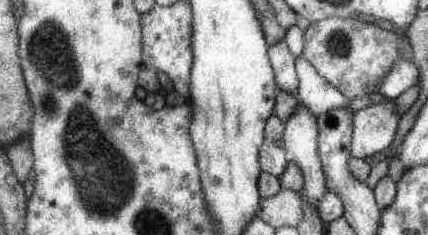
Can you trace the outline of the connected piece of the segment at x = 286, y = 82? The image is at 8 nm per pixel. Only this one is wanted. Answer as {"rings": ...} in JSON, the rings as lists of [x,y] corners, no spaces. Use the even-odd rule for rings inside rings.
{"rings":[[[277,40],[275,44],[271,45],[271,50],[268,53],[271,57],[272,68],[276,73],[279,90],[285,90],[285,92],[295,95],[298,91],[299,79],[294,57],[287,48],[285,40]]]}

